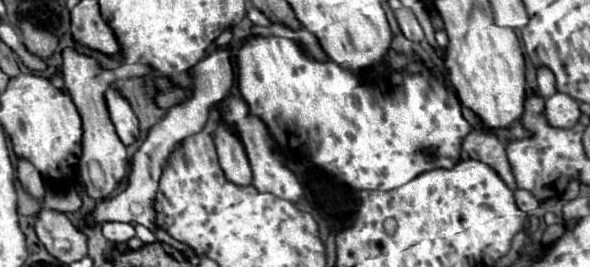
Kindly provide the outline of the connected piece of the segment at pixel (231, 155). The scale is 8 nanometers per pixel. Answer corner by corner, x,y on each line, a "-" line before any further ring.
220,125
216,129
214,143
216,143
220,167
226,175
226,179
234,185
240,185
240,187
250,185
252,183
252,171
250,171
244,147
242,147
240,139
236,137
236,133
232,131
232,127

